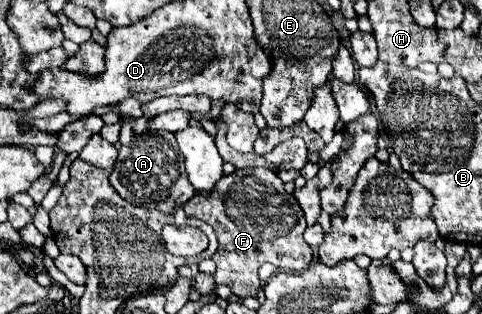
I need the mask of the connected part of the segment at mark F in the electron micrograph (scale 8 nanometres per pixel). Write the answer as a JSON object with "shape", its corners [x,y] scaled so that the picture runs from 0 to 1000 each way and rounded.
{"shape":[[[510,535],[510,541],[490,541],[483,554],[465,557],[448,580],[448,592],[436,618],[398,624],[386,643],[382,669],[390,688],[415,694],[444,726],[444,739],[452,752],[452,796],[440,815],[440,828],[448,834],[444,892],[448,892],[448,904],[477,911],[481,930],[498,949],[531,943],[531,924],[539,911],[535,854],[548,834],[573,841],[589,866],[627,866],[647,834],[647,796],[627,758],[627,739],[635,732],[635,701],[627,694],[627,662],[618,656],[614,631],[589,605],[589,580],[573,561],[573,548],[564,548],[556,535]]]}

